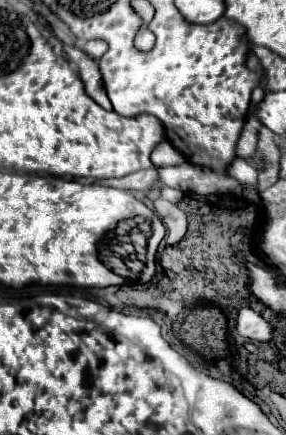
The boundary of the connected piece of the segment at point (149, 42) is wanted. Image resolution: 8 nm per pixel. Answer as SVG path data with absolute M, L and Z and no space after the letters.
M146 27L142 31L138 31L138 35L134 37L134 47L138 51L150 51L152 45L154 45L154 35Z

